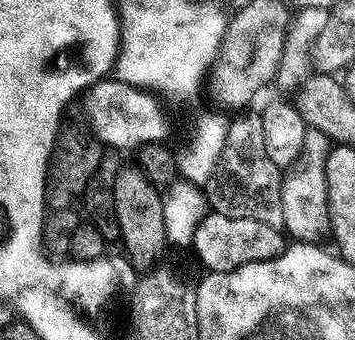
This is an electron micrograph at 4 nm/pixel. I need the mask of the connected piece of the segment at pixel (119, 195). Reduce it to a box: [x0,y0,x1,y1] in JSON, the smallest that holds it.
[113,165,167,272]

